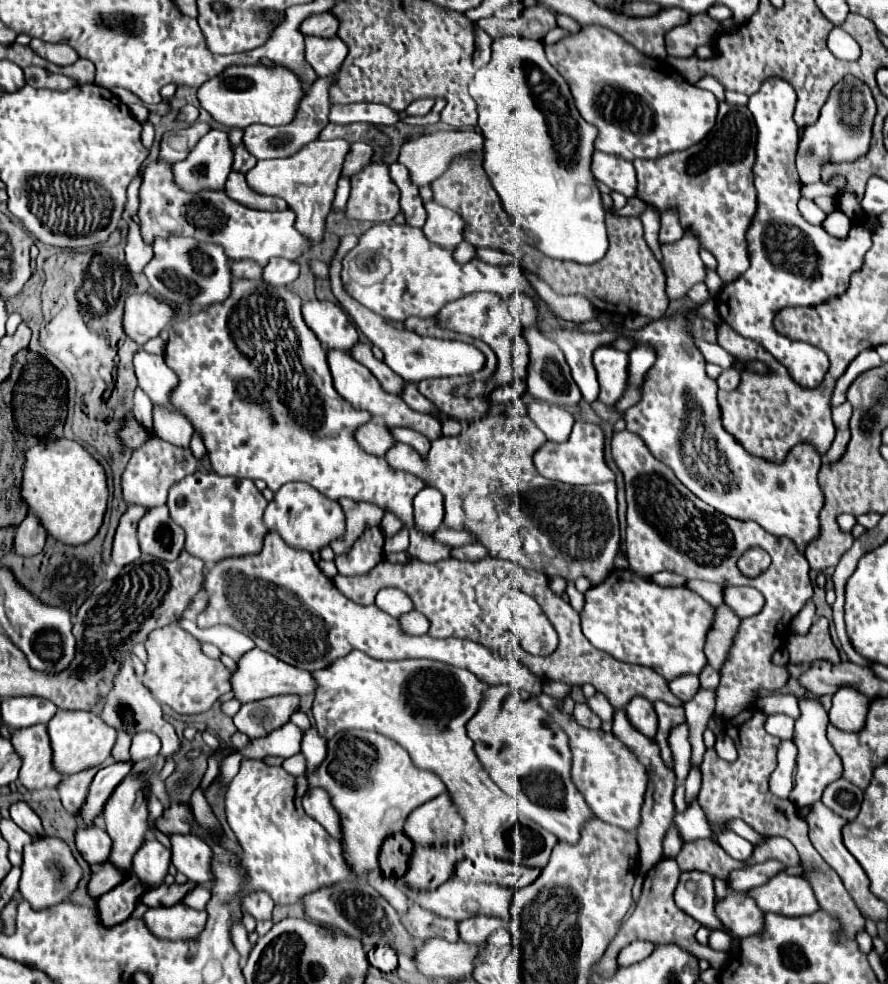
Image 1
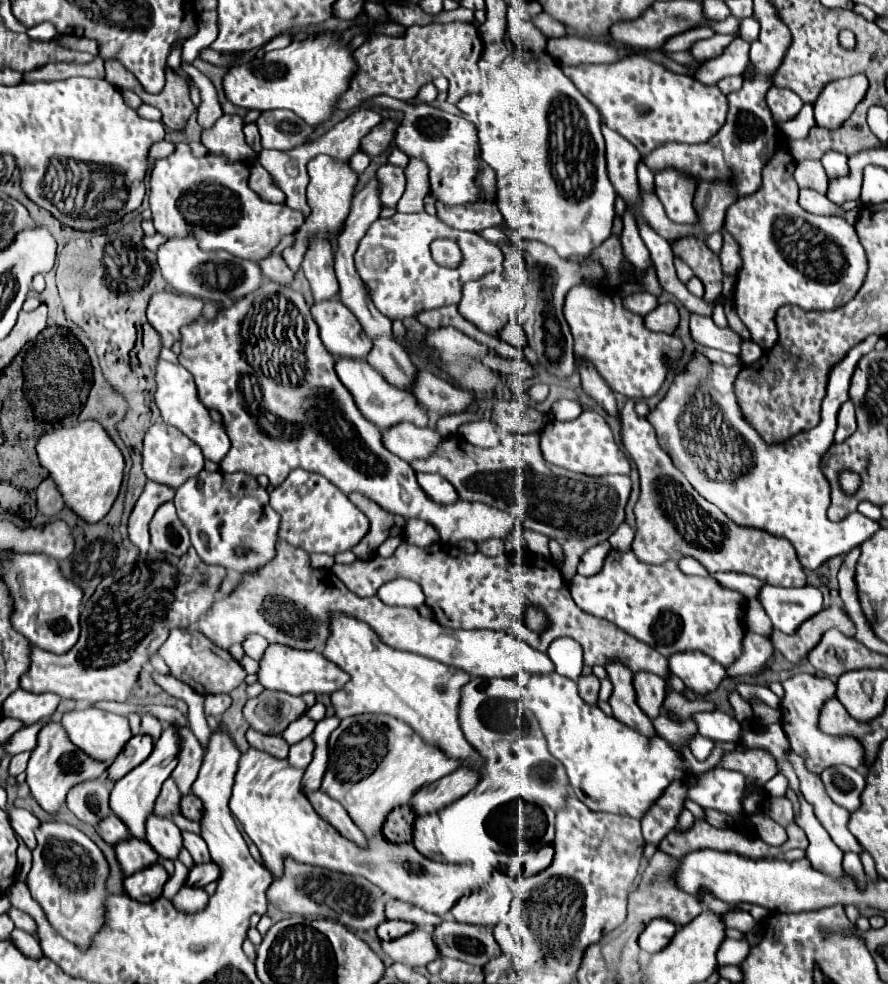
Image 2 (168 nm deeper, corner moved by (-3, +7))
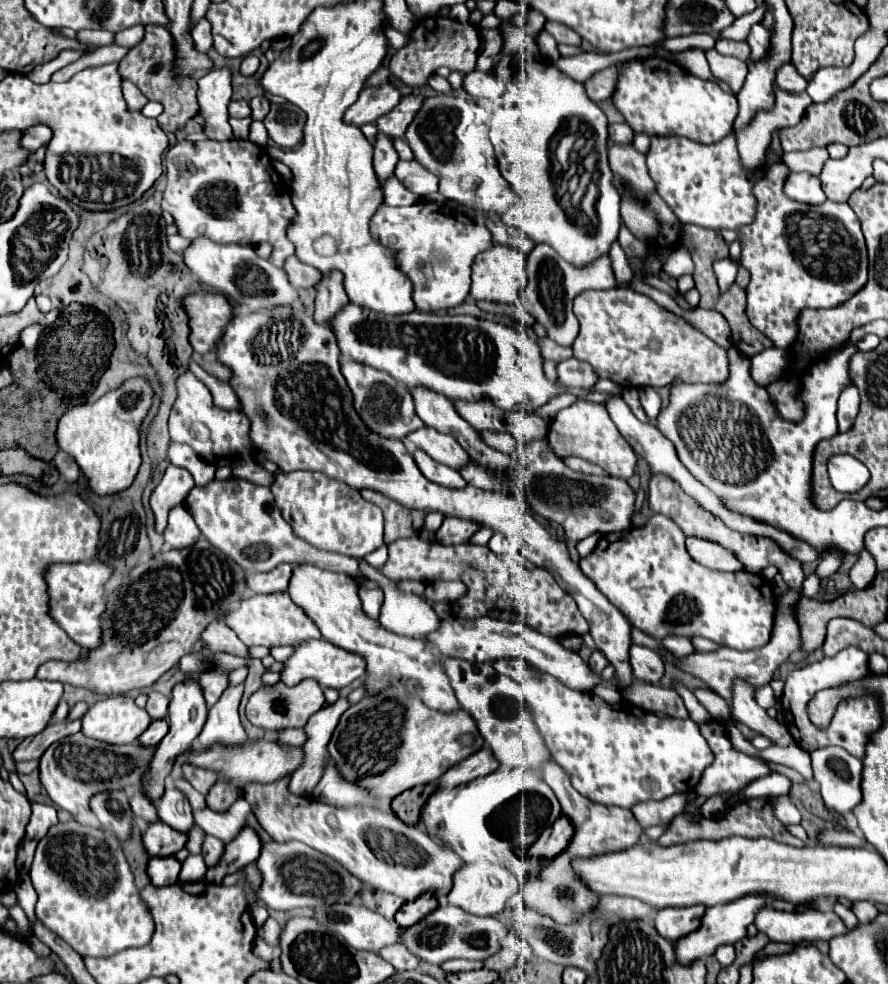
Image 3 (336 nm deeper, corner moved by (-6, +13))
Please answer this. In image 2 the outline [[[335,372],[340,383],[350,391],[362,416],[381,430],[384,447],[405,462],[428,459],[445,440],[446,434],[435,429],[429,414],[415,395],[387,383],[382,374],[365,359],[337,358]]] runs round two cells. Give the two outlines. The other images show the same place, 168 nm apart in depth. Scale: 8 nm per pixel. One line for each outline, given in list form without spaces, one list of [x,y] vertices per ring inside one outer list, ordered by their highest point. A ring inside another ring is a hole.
[[[337,358],[335,359],[335,372],[340,383],[350,391],[362,416],[365,416],[366,420],[375,424],[381,431],[400,423],[411,423],[419,428],[424,428],[431,423],[429,414],[415,395],[387,383],[382,374],[372,368],[365,359]]]
[[[400,423],[381,431],[381,434],[384,447],[408,463],[428,459],[446,437],[446,434],[439,433],[432,423],[424,428],[411,423]]]

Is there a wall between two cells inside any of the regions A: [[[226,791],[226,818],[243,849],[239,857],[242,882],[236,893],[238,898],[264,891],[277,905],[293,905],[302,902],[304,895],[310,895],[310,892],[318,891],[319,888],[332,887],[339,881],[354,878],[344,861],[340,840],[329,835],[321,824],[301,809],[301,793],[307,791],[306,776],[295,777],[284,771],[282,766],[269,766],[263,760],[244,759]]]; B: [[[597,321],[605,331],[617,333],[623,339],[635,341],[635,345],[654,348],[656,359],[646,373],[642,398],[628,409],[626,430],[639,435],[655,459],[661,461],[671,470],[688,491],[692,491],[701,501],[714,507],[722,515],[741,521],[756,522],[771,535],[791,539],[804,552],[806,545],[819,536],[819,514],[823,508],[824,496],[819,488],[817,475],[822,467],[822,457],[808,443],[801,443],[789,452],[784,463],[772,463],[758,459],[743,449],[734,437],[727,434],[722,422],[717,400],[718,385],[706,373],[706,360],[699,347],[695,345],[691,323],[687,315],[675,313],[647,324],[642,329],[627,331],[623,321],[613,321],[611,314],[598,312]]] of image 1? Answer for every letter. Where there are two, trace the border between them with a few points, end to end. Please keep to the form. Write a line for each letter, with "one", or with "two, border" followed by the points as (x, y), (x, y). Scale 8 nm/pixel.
A: one
B: one

